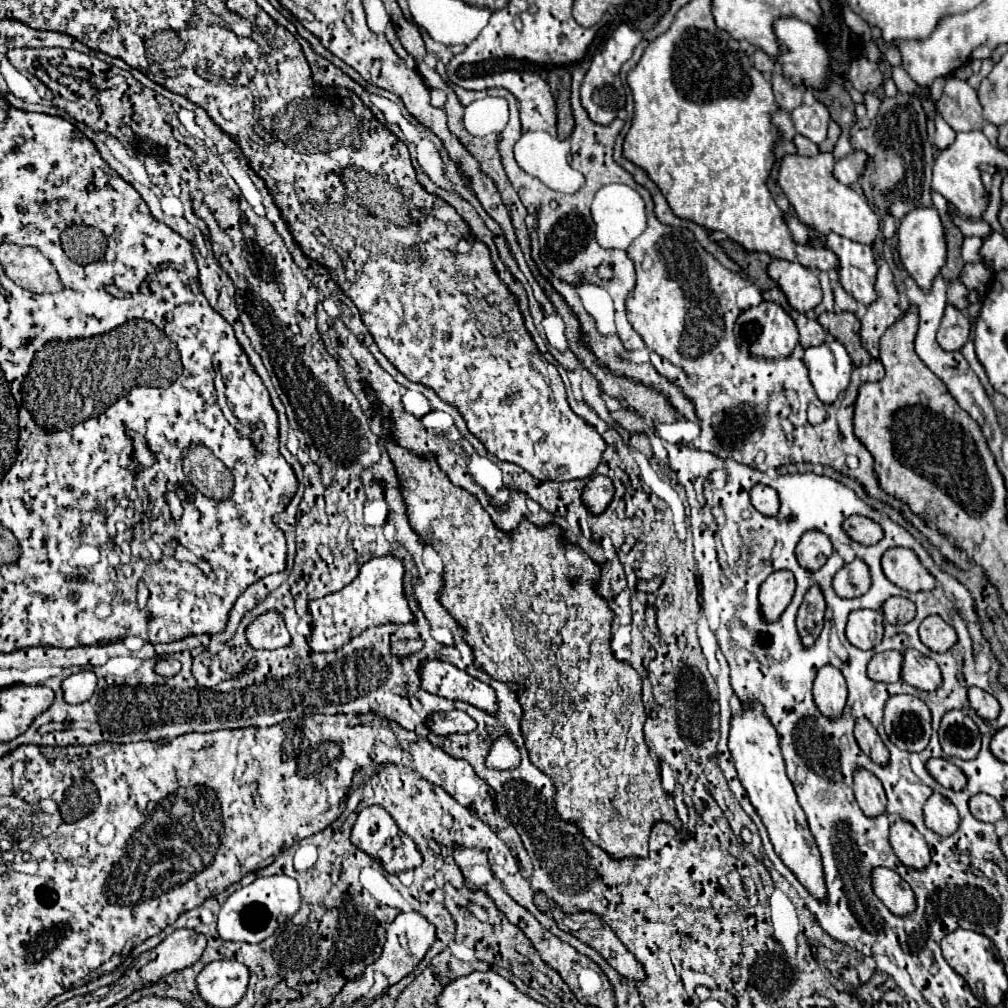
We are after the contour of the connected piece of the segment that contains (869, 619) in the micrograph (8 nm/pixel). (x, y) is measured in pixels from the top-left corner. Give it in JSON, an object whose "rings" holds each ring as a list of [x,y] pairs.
{"rings":[[[854,610],[848,616],[846,638],[860,650],[870,650],[882,640],[884,616],[878,610]]]}

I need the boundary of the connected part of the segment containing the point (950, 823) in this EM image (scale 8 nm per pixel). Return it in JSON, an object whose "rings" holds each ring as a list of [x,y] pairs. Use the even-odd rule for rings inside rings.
{"rings":[[[932,794],[924,804],[924,822],[930,830],[940,836],[950,836],[958,828],[958,810],[956,806],[942,794]]]}

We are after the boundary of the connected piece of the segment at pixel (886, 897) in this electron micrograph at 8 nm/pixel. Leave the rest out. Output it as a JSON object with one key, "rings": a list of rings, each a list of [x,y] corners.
{"rings":[[[874,868],[872,870],[874,894],[884,902],[884,906],[896,916],[908,916],[916,908],[916,898],[912,888],[892,870]]]}

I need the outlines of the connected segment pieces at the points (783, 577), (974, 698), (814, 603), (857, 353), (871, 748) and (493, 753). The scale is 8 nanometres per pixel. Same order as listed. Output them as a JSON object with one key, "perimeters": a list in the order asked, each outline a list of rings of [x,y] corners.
{"perimeters":[[[[788,570],[772,572],[766,582],[760,586],[758,602],[760,602],[760,614],[764,620],[778,620],[784,612],[784,608],[790,604],[794,594],[794,576]]],[[[970,688],[968,690],[968,700],[970,700],[970,706],[976,710],[976,714],[982,720],[996,720],[998,718],[1000,704],[992,694],[984,692],[982,688]]],[[[810,586],[810,590],[804,596],[804,602],[798,610],[796,616],[796,628],[800,634],[800,640],[806,648],[814,644],[818,638],[822,624],[824,624],[824,612],[826,612],[826,602],[818,586]]],[[[824,312],[818,316],[818,322],[830,336],[840,340],[840,344],[844,344],[844,348],[848,348],[848,354],[852,356],[854,366],[862,366],[862,364],[870,362],[870,354],[860,346],[860,340],[858,340],[860,322],[854,314],[850,314],[850,312],[840,312],[840,314]]],[[[858,718],[856,720],[854,738],[856,738],[860,750],[866,756],[870,756],[876,764],[880,764],[880,766],[888,764],[888,748],[884,746],[884,742],[880,740],[878,732],[874,730],[874,726],[866,718]]],[[[504,734],[492,740],[492,748],[488,750],[488,756],[484,762],[488,764],[488,768],[496,768],[496,770],[516,768],[516,764],[520,764],[520,750],[512,742],[512,738]]]]}

